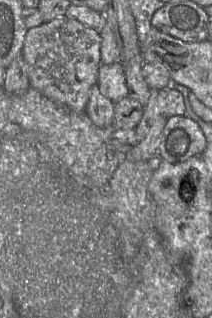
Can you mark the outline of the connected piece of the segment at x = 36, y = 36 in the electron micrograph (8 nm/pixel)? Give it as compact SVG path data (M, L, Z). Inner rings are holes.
M60 17L28 29L22 50L31 87L76 113L85 113L101 65L101 36L74 18Z

